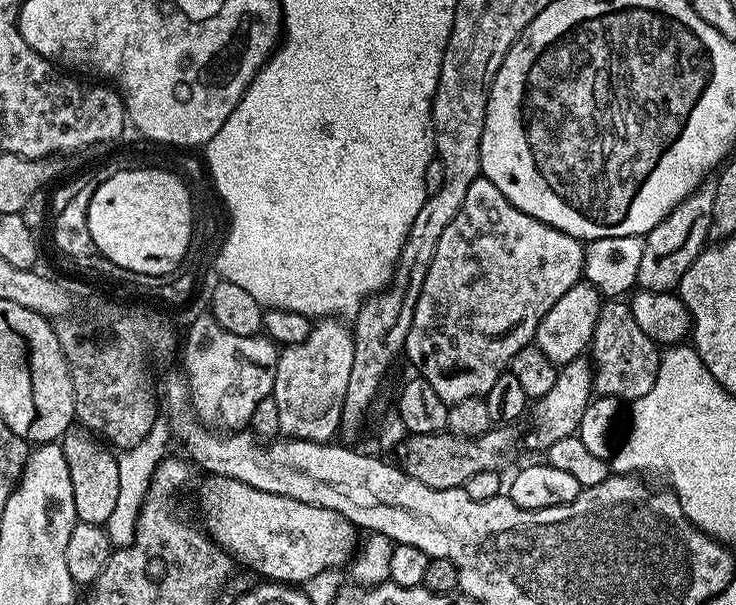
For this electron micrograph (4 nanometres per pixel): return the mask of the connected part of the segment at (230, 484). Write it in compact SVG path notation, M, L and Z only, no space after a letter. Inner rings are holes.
M208 476L205 481L200 488L203 531L237 565L245 564L265 581L303 586L314 574L343 569L358 551L358 529L338 510L326 510L282 494L266 494L234 478Z

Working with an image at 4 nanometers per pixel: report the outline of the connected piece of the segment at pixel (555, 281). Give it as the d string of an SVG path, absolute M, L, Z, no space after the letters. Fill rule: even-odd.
M481 174L471 184L470 190L466 190L462 210L454 214L454 222L450 222L450 226L446 226L446 231L442 233L442 238L438 238L438 250L434 250L434 262L430 262L430 270L426 270L426 282L422 282L422 290L418 294L418 306L414 306L414 318L406 334L403 355L408 356L409 362L416 367L415 371L419 376L430 382L430 387L436 391L438 398L442 398L444 404L451 406L462 402L462 398L487 396L490 386L498 382L502 373L509 371L514 354L518 354L518 350L529 347L535 341L538 322L542 322L546 310L550 310L550 306L554 306L554 302L558 302L558 298L562 298L566 290L581 283L584 274L584 250L585 245L570 234L544 224L538 218L530 218L530 214L522 214L522 210L515 208L506 198L506 194L502 194L502 190L494 186L494 182L490 182Z

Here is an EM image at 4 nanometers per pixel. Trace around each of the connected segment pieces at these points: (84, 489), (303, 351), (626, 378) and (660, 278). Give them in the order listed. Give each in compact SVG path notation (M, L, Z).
M73 422L60 443L70 471L70 482L74 489L74 508L77 521L88 525L107 525L111 511L118 502L119 477L117 455L103 444L94 432L79 422Z
M336 318L317 319L305 340L279 349L271 397L278 406L281 437L328 442L340 432L346 385L354 363L352 333L344 324Z
M608 298L601 303L590 345L592 387L599 395L621 402L633 402L648 394L658 376L661 353L658 345L642 334L642 326L634 322L632 309L623 299Z
M705 179L699 188L694 189L681 204L674 206L674 210L670 210L670 214L666 214L666 218L662 218L662 222L658 222L658 226L654 226L654 230L650 230L647 236L644 237L642 263L638 265L638 276L636 278L637 285L643 291L670 292L679 289L682 274L686 274L686 270L690 270L694 258L698 258L698 254L704 251L706 245L709 243L712 230L712 215L714 214L715 193L715 179Z

